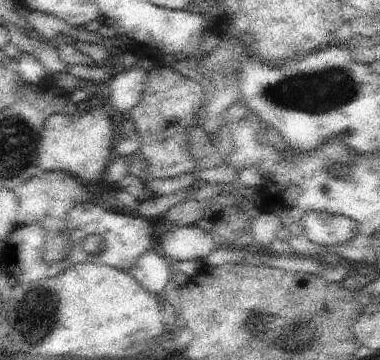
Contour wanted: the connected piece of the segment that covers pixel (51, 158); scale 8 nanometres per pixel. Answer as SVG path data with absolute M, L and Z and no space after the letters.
M101 110L71 116L51 114L43 124L37 144L37 164L41 172L63 172L71 178L97 182L105 178L113 156L113 126Z

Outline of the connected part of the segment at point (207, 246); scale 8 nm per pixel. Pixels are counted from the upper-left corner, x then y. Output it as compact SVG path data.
M179 226L161 236L161 256L169 262L201 262L215 252L213 238L197 226Z

